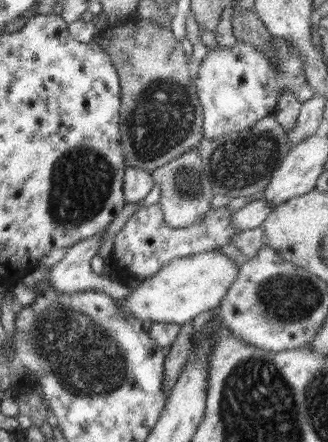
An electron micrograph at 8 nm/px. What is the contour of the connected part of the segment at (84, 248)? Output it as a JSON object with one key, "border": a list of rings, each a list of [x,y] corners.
{"border":[[[104,232],[94,234],[88,239],[71,245],[65,257],[48,271],[49,284],[63,294],[96,290],[106,292],[111,299],[124,300],[131,292],[127,281],[105,278],[90,269],[90,260],[98,253]]]}

